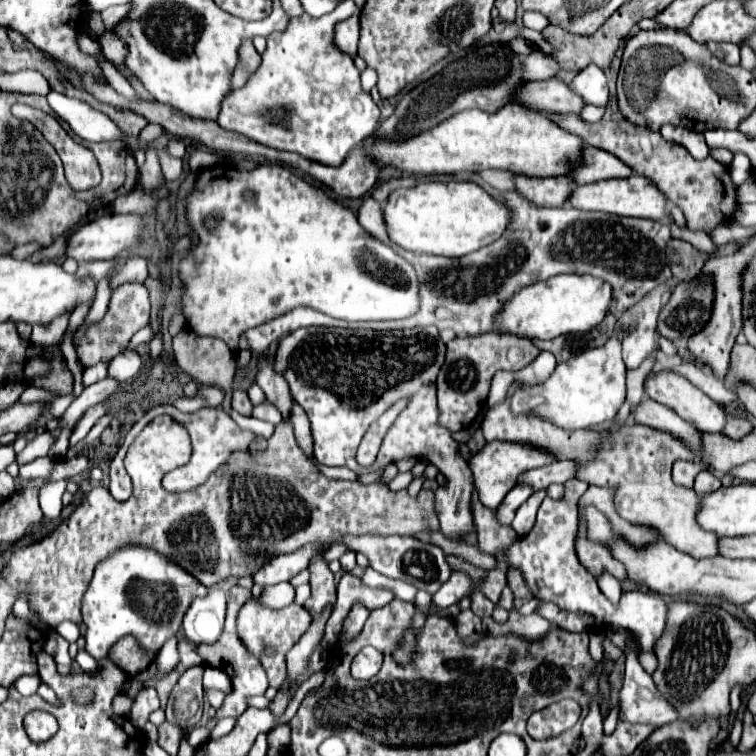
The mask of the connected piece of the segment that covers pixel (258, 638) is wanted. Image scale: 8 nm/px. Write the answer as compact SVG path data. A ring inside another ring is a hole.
M252 597L242 605L242 609L238 613L238 635L242 637L244 645L266 667L266 673L268 673L268 679L270 679L272 687L278 689L282 685L284 675L286 675L286 653L300 641L300 637L306 633L308 625L310 625L310 615L298 603L290 603L284 609L270 609L266 605L262 605L258 601L258 597ZM262 647L264 649L274 649L276 653L274 655L266 655L266 653L262 653Z

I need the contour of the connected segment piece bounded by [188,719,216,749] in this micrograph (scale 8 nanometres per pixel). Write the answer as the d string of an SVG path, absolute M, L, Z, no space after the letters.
M212 719L212 727L210 727L210 723L206 723L206 725L202 725L202 727L194 727L192 733L190 733L190 737L188 737L188 743L190 743L194 749L198 749L198 745L202 745L202 743L206 743L206 741L210 739L214 727L216 727L216 719Z

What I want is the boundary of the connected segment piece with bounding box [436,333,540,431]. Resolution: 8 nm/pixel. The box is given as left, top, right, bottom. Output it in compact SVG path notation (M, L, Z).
M486 333L468 339L454 339L448 343L446 363L438 375L438 407L442 413L442 425L452 431L462 431L470 427L486 405L490 391L490 381L496 371L520 371L530 361L538 357L538 349L530 339L510 335L510 333Z

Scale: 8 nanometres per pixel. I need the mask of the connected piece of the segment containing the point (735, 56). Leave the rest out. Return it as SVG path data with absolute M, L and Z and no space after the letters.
M708 41L706 45L722 61L726 61L730 65L738 65L740 63L740 47L738 45L732 45L732 43L716 43L716 41Z

